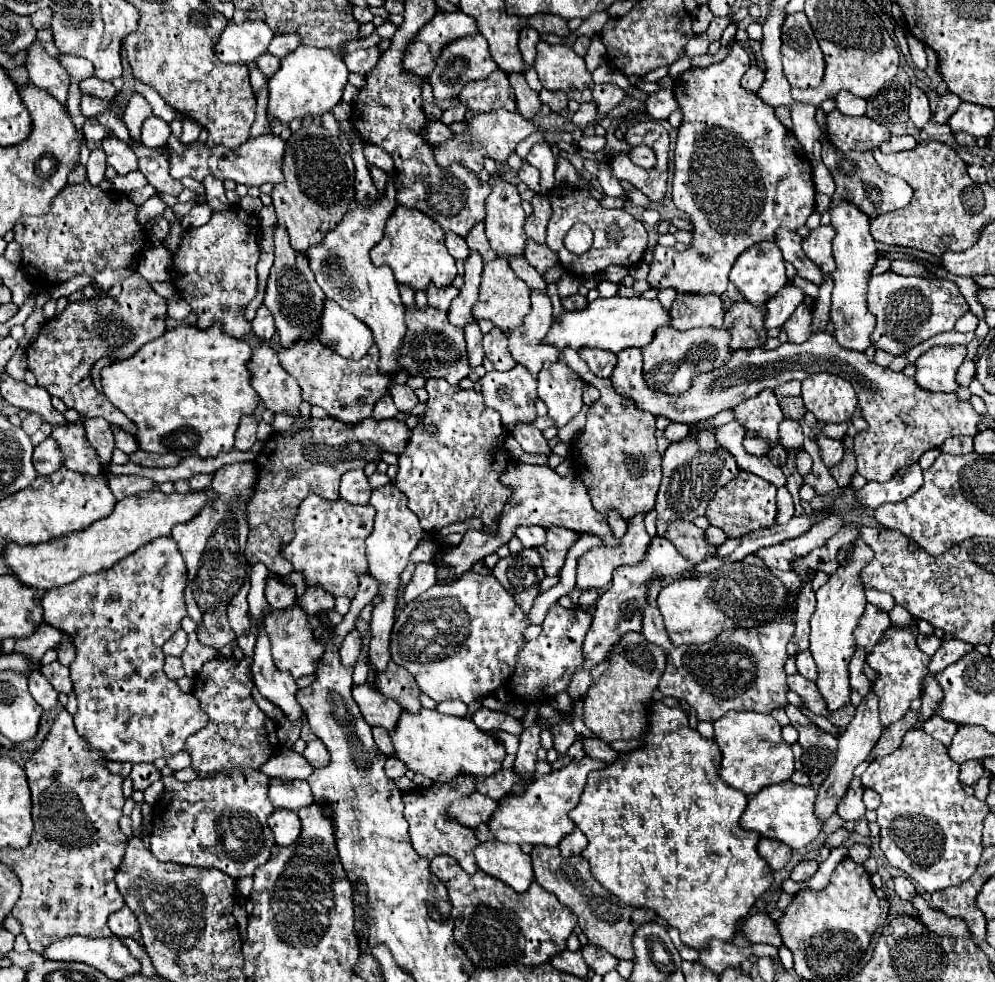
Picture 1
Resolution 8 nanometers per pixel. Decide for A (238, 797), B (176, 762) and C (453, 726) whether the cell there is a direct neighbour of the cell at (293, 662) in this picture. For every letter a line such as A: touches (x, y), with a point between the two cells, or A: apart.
A: apart
B: apart
C: apart

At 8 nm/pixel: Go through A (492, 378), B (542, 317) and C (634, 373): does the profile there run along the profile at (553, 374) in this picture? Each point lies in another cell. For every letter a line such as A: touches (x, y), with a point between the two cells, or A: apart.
A: touches (537, 387)
B: touches (544, 363)
C: apart

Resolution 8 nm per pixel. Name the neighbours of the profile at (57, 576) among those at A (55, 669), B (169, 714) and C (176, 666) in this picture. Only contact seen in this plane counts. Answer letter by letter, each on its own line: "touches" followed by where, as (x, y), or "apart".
A: apart
B: touches (109, 566)
C: apart

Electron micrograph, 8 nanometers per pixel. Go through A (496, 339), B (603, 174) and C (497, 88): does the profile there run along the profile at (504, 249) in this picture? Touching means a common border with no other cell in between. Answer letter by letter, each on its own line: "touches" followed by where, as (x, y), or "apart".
A: apart
B: apart
C: apart

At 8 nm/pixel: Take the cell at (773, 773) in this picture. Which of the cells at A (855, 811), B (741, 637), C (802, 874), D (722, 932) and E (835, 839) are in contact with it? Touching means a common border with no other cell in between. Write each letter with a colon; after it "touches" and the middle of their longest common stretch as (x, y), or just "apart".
A: apart
B: touches (740, 711)
C: apart
D: touches (720, 777)
E: apart

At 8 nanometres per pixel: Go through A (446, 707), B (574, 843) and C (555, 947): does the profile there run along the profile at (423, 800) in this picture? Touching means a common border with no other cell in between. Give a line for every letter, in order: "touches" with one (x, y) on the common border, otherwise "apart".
A: apart
B: apart
C: touches (456, 862)

